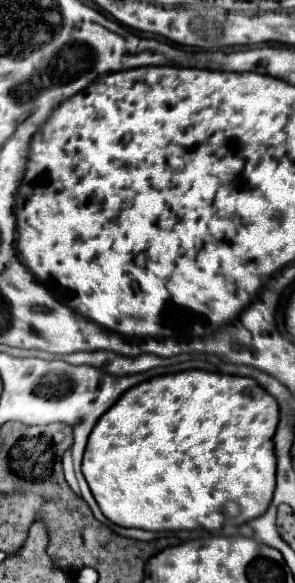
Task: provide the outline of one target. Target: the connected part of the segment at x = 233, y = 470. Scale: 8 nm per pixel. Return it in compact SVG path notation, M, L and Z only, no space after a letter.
M185 370L155 376L129 388L95 424L81 472L107 520L141 530L221 530L227 522L225 504L235 502L239 516L231 524L245 524L261 516L275 490L275 424L279 406L253 378L227 376L205 370Z

